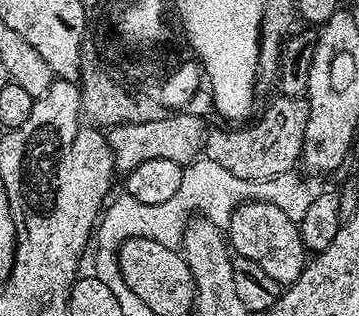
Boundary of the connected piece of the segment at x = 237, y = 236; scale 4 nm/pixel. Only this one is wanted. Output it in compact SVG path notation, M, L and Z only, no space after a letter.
M241 202L237 206L232 218L228 221L226 227L226 238L230 243L231 249L237 255L246 260L254 260L254 264L258 264L258 268L262 268L262 272L267 272L274 280L278 280L281 287L287 288L296 282L302 276L306 265L306 251L304 249L304 241L300 235L300 228L297 219L284 210L280 206L275 206L273 202Z

